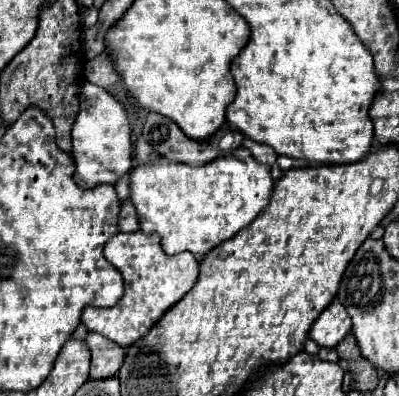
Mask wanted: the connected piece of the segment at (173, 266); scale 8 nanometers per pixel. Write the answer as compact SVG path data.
M118 232L104 246L104 256L112 262L124 278L124 296L112 308L88 308L82 312L82 322L90 332L98 332L120 346L132 346L138 338L144 338L154 322L166 314L198 280L198 262L190 252L178 256L164 254L160 238L144 232Z

